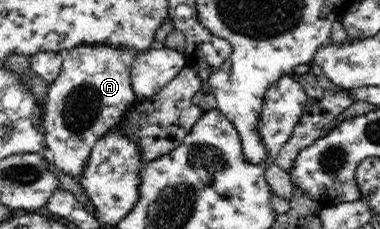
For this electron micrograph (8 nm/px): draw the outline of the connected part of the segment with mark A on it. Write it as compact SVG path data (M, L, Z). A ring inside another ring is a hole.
M80 45L69 50L60 50L64 63L59 76L49 85L44 107L44 139L52 165L66 175L78 179L84 169L94 144L104 134L120 123L122 117L131 109L136 97L131 86L131 67L139 53L128 49L113 49L104 45Z

